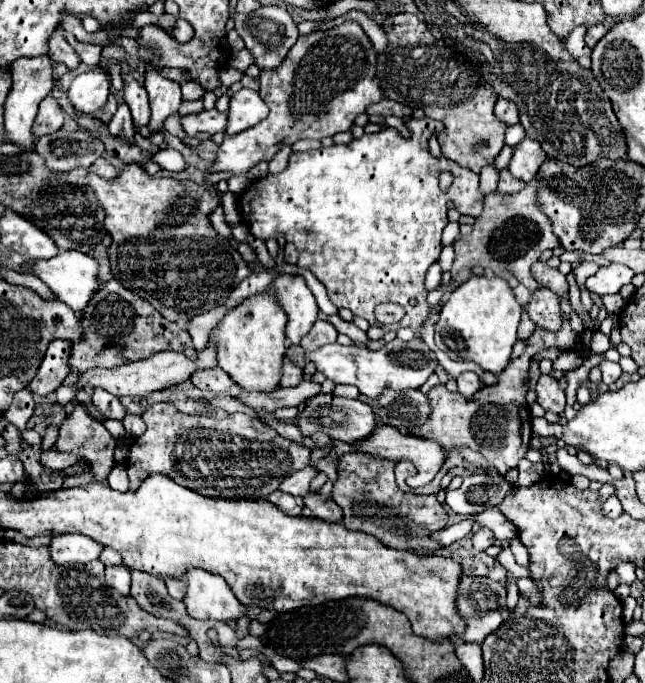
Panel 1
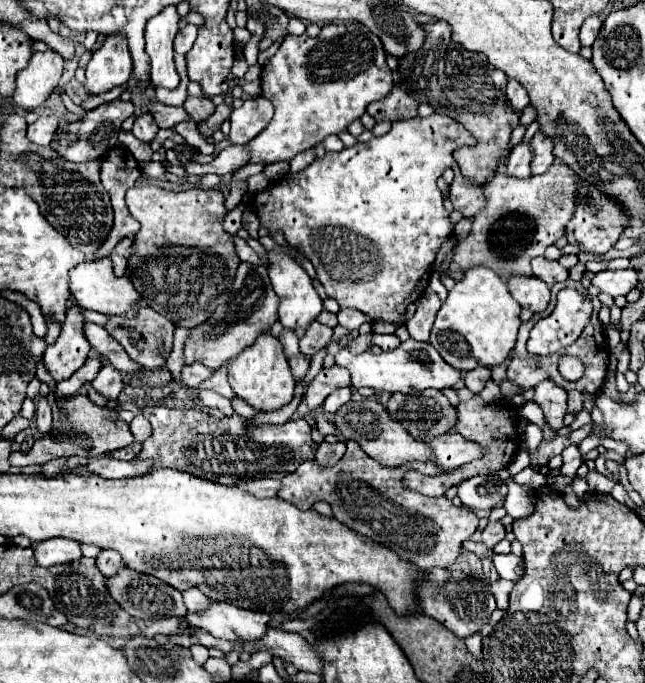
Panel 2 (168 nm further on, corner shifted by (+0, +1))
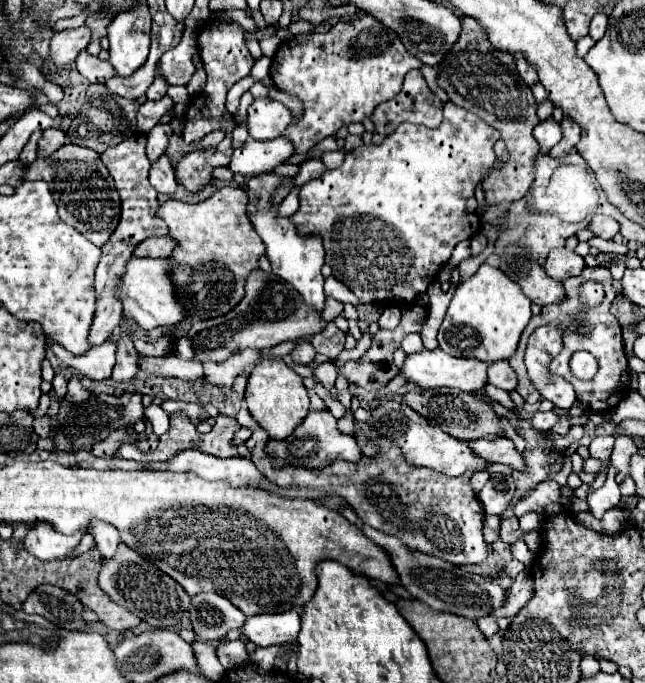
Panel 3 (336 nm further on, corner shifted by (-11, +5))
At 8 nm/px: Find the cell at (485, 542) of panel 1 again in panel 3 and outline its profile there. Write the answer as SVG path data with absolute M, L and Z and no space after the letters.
M508 516L508 518L502 520L502 524L500 524L500 540L502 542L512 544L512 542L516 542L522 536L524 536L524 532L520 530L516 516Z

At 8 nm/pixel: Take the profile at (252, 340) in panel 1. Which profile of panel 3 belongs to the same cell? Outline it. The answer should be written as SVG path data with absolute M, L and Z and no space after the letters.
M262 358L254 366L254 370L248 376L248 386L246 386L246 406L254 420L276 440L282 440L304 420L308 414L308 392L306 386L302 384L302 376L296 374L282 358Z

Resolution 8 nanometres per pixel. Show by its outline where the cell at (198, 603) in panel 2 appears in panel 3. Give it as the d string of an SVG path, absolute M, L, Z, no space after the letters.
M210 592L192 596L190 620L200 638L220 640L228 630L238 630L240 624L244 624L244 614L224 596Z

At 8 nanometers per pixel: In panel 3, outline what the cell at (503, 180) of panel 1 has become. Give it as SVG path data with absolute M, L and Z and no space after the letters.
M552 118L540 122L540 124L534 128L534 138L536 138L538 144L540 144L540 154L548 154L550 148L552 148L554 144L558 144L560 138L562 138L560 124L554 122Z

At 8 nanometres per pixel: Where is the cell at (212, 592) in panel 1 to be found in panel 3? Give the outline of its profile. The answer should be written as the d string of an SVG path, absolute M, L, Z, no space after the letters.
M290 610L282 614L246 616L246 622L240 632L256 646L294 642L300 632L300 614L296 610Z

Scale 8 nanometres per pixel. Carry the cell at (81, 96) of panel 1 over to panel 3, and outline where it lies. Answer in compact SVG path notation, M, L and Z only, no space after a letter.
M146 4L132 12L120 12L108 26L110 64L116 76L128 78L144 66L150 48L150 12Z

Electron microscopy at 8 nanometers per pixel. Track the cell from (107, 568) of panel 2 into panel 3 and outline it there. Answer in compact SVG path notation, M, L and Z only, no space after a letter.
M94 524L88 532L94 534L96 546L104 558L112 558L120 544L120 532L108 524Z

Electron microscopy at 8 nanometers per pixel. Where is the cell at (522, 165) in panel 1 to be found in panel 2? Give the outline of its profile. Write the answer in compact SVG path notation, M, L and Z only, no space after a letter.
M535 134L535 138L531 140L535 158L531 162L531 170L533 174L543 174L551 164L553 164L553 140L549 140L549 136L545 134Z

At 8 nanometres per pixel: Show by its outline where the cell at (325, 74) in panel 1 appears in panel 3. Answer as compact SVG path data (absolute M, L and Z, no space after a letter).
M368 14L338 22L326 34L310 32L282 42L272 58L270 78L278 90L294 94L304 108L302 116L288 124L284 138L292 142L296 154L306 154L320 140L334 136L338 128L372 116L378 104L402 90L406 72L418 66L422 62L408 56L396 32Z

